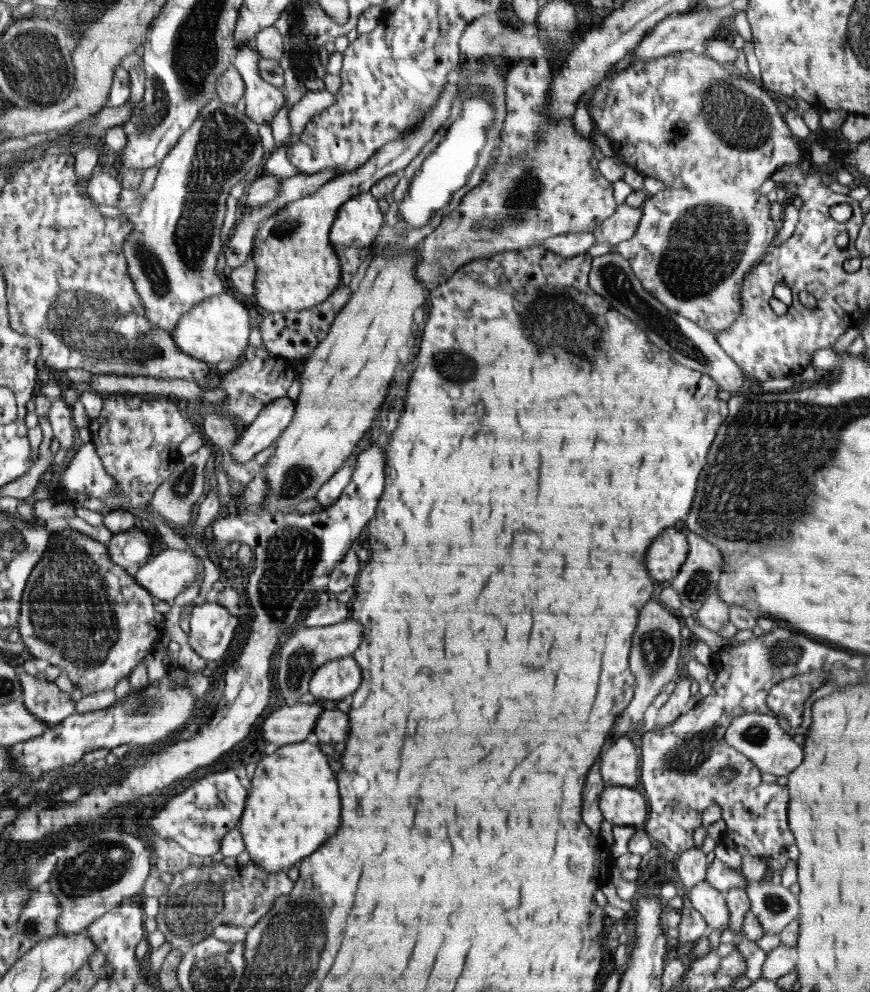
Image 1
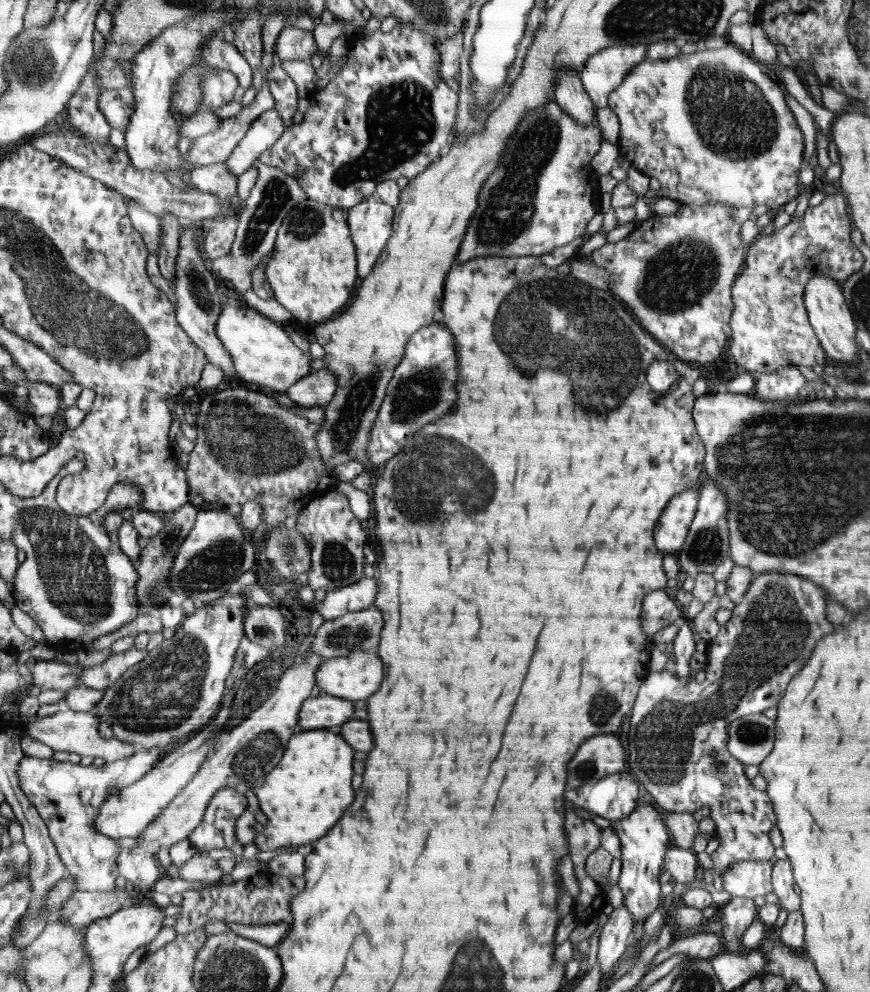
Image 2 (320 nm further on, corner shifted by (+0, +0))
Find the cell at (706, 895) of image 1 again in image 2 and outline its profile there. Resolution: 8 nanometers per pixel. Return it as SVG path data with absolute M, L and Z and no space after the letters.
M672 846L666 849L663 868L670 872L672 882L690 884L694 882L696 870L700 866L696 853L692 850Z

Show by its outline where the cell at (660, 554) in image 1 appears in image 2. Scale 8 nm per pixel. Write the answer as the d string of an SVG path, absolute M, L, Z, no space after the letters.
M696 486L676 494L664 508L664 516L658 520L654 532L656 546L663 556L681 550L697 511L699 489L700 486Z

